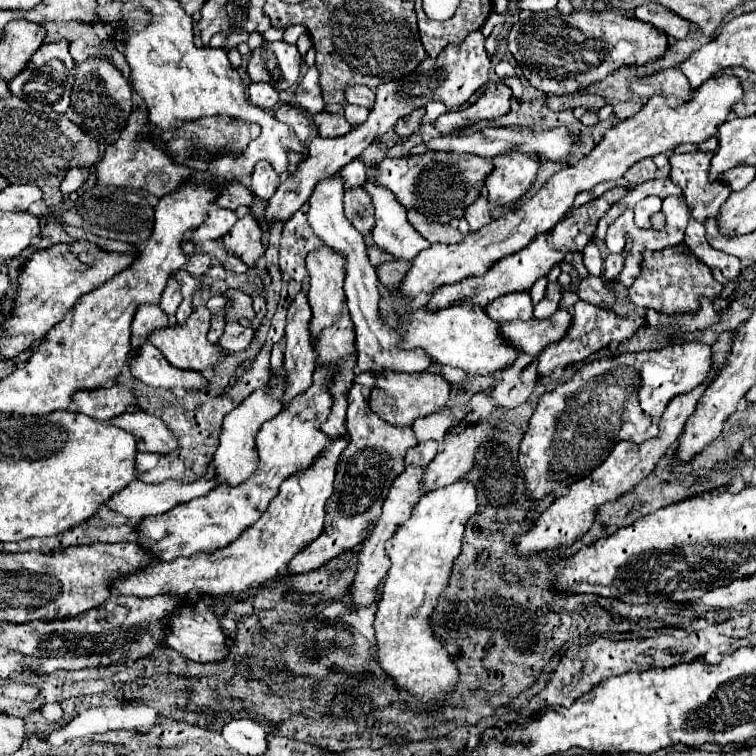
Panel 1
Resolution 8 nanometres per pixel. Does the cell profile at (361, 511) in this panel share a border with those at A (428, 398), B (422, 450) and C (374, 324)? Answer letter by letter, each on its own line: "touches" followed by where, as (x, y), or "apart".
A: touches (376, 412)
B: touches (406, 453)
C: touches (371, 370)

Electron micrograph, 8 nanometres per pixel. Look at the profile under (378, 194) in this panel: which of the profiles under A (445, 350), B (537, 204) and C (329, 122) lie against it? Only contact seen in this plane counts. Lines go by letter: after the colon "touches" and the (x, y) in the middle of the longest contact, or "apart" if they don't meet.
A: apart
B: touches (420, 251)
C: apart

